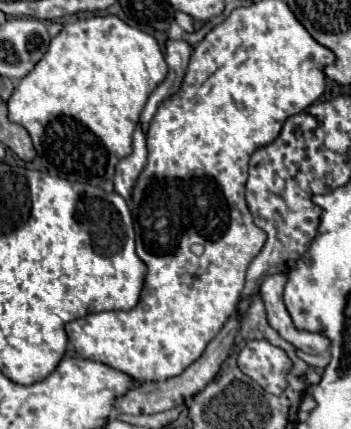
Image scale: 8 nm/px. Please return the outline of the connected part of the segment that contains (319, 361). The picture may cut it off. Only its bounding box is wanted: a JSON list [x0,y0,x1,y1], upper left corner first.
[296,350,330,370]

